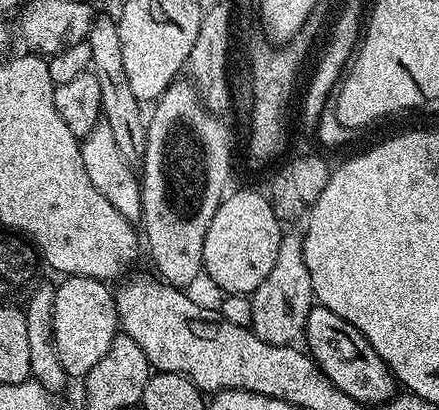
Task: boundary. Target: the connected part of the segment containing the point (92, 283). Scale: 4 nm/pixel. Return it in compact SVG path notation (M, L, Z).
M69 276L62 282L65 283L56 287L55 344L59 348L59 360L69 375L84 376L107 356L113 338L119 333L117 300L114 291L98 278Z

